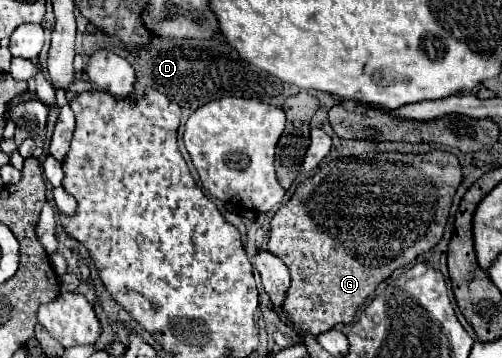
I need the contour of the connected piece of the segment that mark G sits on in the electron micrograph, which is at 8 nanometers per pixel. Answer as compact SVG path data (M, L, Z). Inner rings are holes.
M433 150L423 156L385 152L331 160L299 184L291 200L271 218L267 242L267 248L271 248L291 272L291 286L283 302L291 330L295 334L303 332L317 336L337 324L351 324L355 312L383 280L395 270L411 264L419 254L425 254L441 240L461 178L457 156Z

